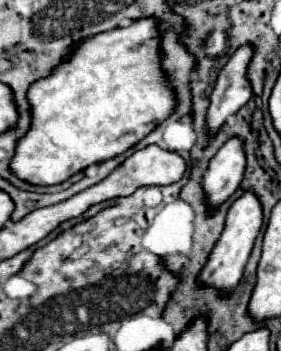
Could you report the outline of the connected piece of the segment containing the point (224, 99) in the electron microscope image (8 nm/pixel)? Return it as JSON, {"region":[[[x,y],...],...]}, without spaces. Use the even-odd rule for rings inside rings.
{"region":[[[241,46],[227,64],[219,70],[207,108],[207,132],[215,136],[219,128],[251,98],[251,86],[247,80],[247,64],[253,56],[251,46]]]}

